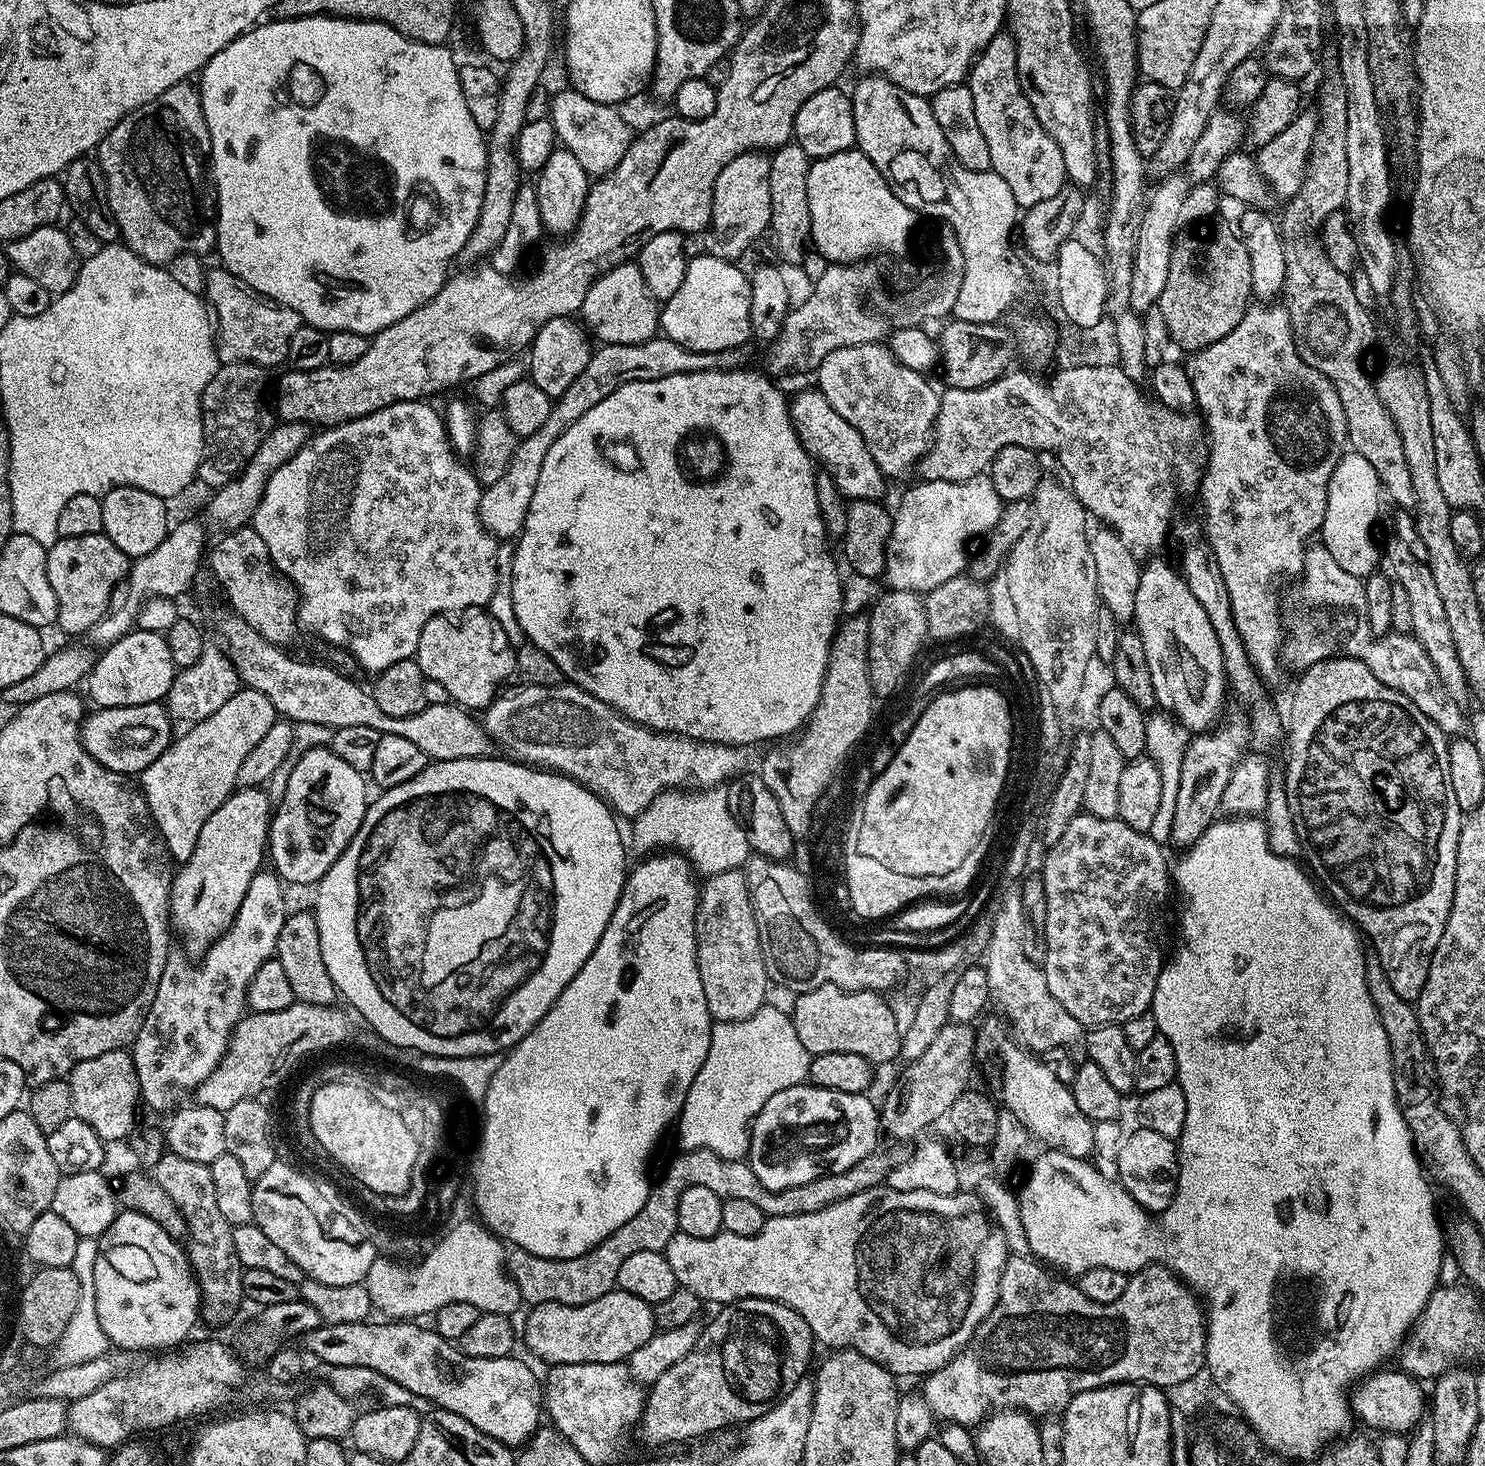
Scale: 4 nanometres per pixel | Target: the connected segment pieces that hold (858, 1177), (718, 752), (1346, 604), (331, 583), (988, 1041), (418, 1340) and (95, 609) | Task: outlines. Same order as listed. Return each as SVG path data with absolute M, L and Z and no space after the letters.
M690 1148L679 1154L681 1156L676 1156L669 1162L660 1181L657 1184L655 1181L649 1187L642 1210L638 1210L638 1214L634 1214L630 1222L622 1222L622 1226L618 1226L614 1234L610 1234L586 1254L578 1258L555 1260L513 1247L506 1256L506 1271L520 1291L521 1301L528 1306L546 1302L585 1304L613 1291L616 1288L618 1270L622 1267L622 1262L630 1258L630 1254L638 1254L638 1250L663 1252L666 1242L670 1242L672 1235L678 1231L678 1198L682 1190L690 1186L706 1186L714 1190L714 1194L718 1194L723 1201L746 1198L755 1202L764 1211L765 1217L814 1214L814 1210L826 1210L826 1206L834 1206L834 1202L846 1202L846 1198L854 1198L854 1194L881 1187L887 1181L888 1171L898 1163L897 1157L877 1150L862 1158L862 1162L854 1162L854 1166L838 1174L826 1174L822 1178L814 1178L810 1182L802 1182L775 1192L758 1182L754 1170L744 1160L727 1160L705 1148Z
M561 682L554 686L530 686L525 684L517 687L517 692L508 692L497 695L492 704L485 708L482 712L482 727L484 733L487 734L489 740L497 749L501 748L501 753L507 754L511 759L517 762L523 762L529 766L535 766L541 770L551 770L560 773L561 776L569 776L572 780L576 780L579 784L589 788L591 792L596 793L601 800L607 802L613 813L619 814L621 817L635 818L640 812L644 812L648 806L662 792L669 790L699 790L707 788L715 788L723 785L725 782L731 781L732 777L741 775L749 771L747 747L739 744L711 744L705 740L691 740L685 736L677 736L670 732L655 732L652 728L643 728L641 724L636 724L632 720L627 720L619 712L615 712L610 706L606 706L604 702L598 698L594 698L586 690L582 690L577 684L571 682Z
M1322 546L1309 547L1304 553L1304 571L1300 573L1293 584L1296 585L1289 590L1288 596L1286 592L1282 600L1282 623L1286 633L1282 660L1287 667L1289 664L1290 667L1296 668L1295 670L1303 670L1323 660L1330 660L1338 656L1352 656L1355 660L1361 660L1370 670L1370 674L1374 674L1374 678L1378 678L1378 682L1406 694L1406 698L1410 698L1410 702L1414 702L1414 706L1418 706L1418 710L1422 710L1422 714L1426 714L1426 718L1434 721L1445 736L1452 738L1463 733L1460 732L1463 728L1465 731L1466 716L1464 720L1463 714L1460 713L1463 712L1461 705L1454 703L1448 697L1448 692L1438 678L1438 670L1434 670L1434 662L1430 662L1426 650L1422 650L1420 643L1391 644L1385 642L1383 638L1373 637L1366 614L1364 581L1354 574L1346 574L1346 570L1342 570L1342 566L1338 566L1338 562L1334 562L1334 558L1330 558L1330 550L1326 550Z
M423 399L399 400L397 404L387 404L385 408L360 416L357 420L350 420L347 424L336 424L333 428L317 431L317 436L315 433L294 458L274 470L250 521L262 542L266 542L271 567L298 593L296 618L299 627L336 648L345 648L371 674L386 670L386 666L394 666L394 662L413 659L419 634L426 622L430 622L434 616L454 614L452 612L464 614L469 610L480 610L488 606L497 584L498 541L480 525L482 485L467 467L460 466L461 461L448 442L441 413L435 412L428 404L431 403Z
M999 1019L987 1020L983 1021L985 1024L984 1036L982 1032L982 1048L988 1052L996 1048L996 1060L1000 1063L999 1103L1005 1109L1012 1111L1014 1118L1018 1118L1022 1126L1028 1128L1032 1136L1039 1143L1041 1140L1049 1149L1079 1158L1090 1157L1088 1155L1096 1144L1097 1129L1093 1121L1088 1120L1086 1114L1082 1114L1082 1110L1078 1110L1072 1097L1071 1087L1048 1070L1039 1055L1033 1054L1023 1044L1013 1039Z
M338 1322L337 1324L325 1324L321 1323L320 1327L318 1328L311 1328L309 1332L303 1333L302 1340L304 1340L304 1344L302 1343L302 1348L305 1353L309 1357L312 1356L316 1360L321 1360L322 1363L324 1363L324 1366L327 1366L328 1368L369 1368L370 1370L374 1370L378 1374L382 1374L389 1380L390 1382L394 1382L398 1386L402 1386L406 1390L410 1390L410 1394L416 1394L416 1395L421 1395L422 1398L426 1398L428 1400L428 1403L431 1404L432 1406L435 1406L437 1408L445 1408L448 1412L453 1412L454 1414L458 1414L462 1418L466 1418L466 1422L470 1422L470 1426L474 1426L478 1430L482 1430L482 1434L486 1434L490 1438L494 1438L498 1442L502 1442L503 1444L509 1445L509 1446L524 1446L527 1445L528 1441L531 1440L533 1434L536 1433L536 1429L541 1427L542 1424L542 1392L541 1389L538 1387L538 1380L536 1384L536 1376L534 1373L531 1372L530 1369L527 1368L526 1365L523 1364L522 1361L516 1360L517 1357L515 1355L510 1355L510 1356L503 1356L502 1358L470 1358L466 1354L462 1354L459 1350L459 1347L453 1341L450 1340L444 1340L439 1334L436 1333L435 1330L433 1330L431 1327L428 1328L423 1328L422 1325L423 1323L420 1322L384 1322L388 1324L372 1324L373 1322Z
M86 534L82 538L59 537L48 549L46 558L46 574L50 578L50 586L54 586L54 598L58 598L58 628L72 636L83 637L103 616L107 616L116 585L127 577L129 567L129 556L105 534Z

